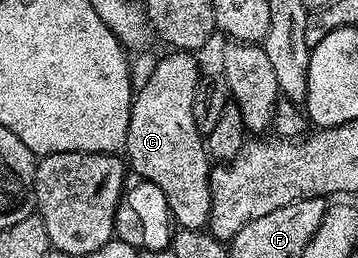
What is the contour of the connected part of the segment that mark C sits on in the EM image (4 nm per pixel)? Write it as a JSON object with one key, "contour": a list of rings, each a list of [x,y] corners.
{"contour":[[[171,50],[168,53],[168,56],[163,56],[156,62],[155,69],[148,74],[147,81],[143,84],[143,89],[134,93],[125,145],[128,156],[126,159],[129,161],[130,171],[132,168],[136,172],[136,177],[153,182],[153,186],[158,186],[161,194],[165,194],[165,202],[169,202],[174,223],[179,228],[203,230],[208,227],[211,219],[211,184],[205,140],[199,135],[193,122],[193,94],[201,83],[199,64],[191,57],[194,55],[190,51]]]}

